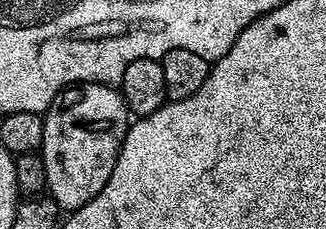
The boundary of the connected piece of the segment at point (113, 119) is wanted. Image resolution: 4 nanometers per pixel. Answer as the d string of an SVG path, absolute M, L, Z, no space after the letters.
M82 81L58 93L43 114L43 143L39 150L47 171L45 188L58 210L83 207L107 187L130 124L129 108L112 84Z

